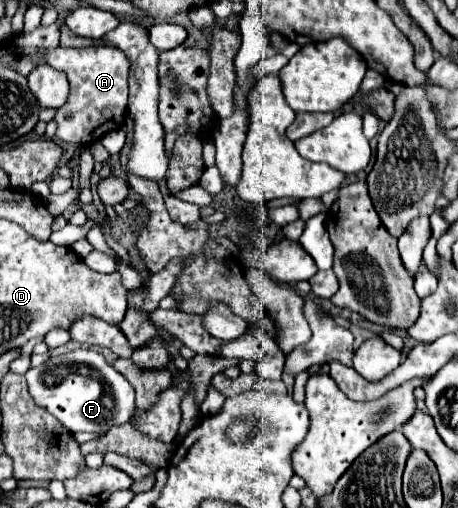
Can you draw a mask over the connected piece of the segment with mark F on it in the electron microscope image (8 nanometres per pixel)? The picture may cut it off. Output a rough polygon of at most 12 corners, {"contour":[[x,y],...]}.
{"contour":[[94,349],[28,369],[70,433],[128,423],[134,387]]}

